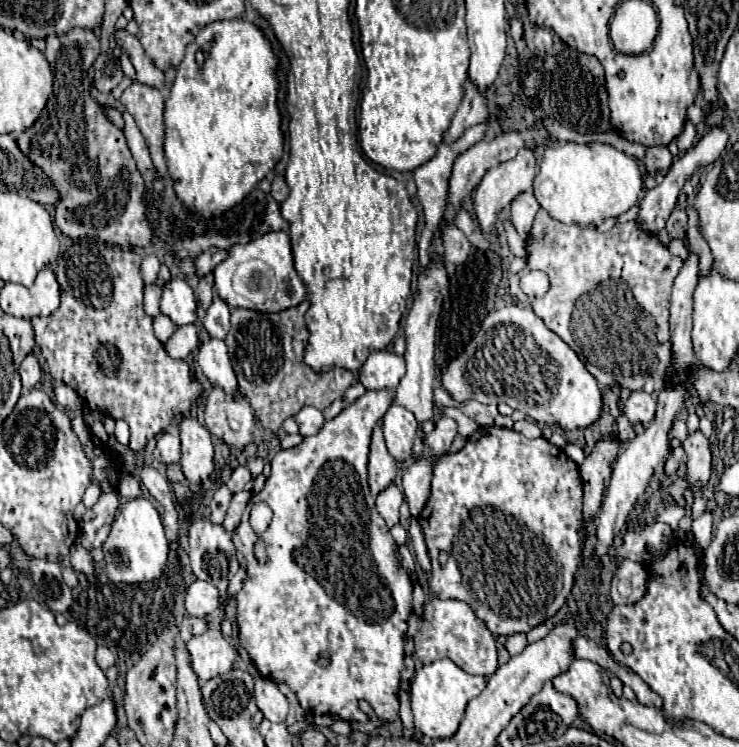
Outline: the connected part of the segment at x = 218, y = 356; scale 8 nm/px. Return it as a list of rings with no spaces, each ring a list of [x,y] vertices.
[[[209,338],[209,340],[201,342],[197,358],[199,358],[199,366],[201,366],[203,374],[207,376],[207,380],[211,384],[221,386],[227,394],[237,392],[235,372],[233,372],[231,360],[227,356],[227,346],[223,340]]]

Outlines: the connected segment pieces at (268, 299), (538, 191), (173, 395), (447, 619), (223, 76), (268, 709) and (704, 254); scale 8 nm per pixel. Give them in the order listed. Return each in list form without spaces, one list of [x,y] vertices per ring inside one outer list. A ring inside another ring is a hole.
[[[267,232],[247,244],[229,248],[227,258],[213,270],[217,294],[229,304],[229,308],[249,308],[259,312],[281,312],[297,306],[307,298],[303,282],[293,268],[291,242],[287,232]]]
[[[553,140],[543,152],[535,176],[535,198],[547,214],[563,224],[601,226],[605,218],[619,216],[639,202],[643,180],[635,158],[611,144],[575,144]]]
[[[79,242],[79,244],[73,244],[69,250],[65,250],[59,260],[57,260],[57,268],[55,268],[55,276],[57,276],[57,282],[61,286],[61,306],[49,316],[43,320],[43,316],[37,316],[31,320],[33,328],[35,328],[35,338],[37,338],[37,344],[41,348],[41,354],[45,356],[47,360],[47,366],[49,366],[49,372],[51,376],[57,380],[57,382],[63,382],[67,386],[71,386],[79,396],[81,400],[91,408],[91,410],[99,410],[99,412],[105,412],[109,414],[111,418],[115,420],[125,420],[131,428],[131,444],[129,448],[131,450],[143,450],[147,440],[151,440],[153,436],[157,436],[159,432],[163,432],[173,418],[181,416],[181,414],[187,414],[189,412],[189,406],[191,402],[201,394],[203,386],[197,382],[197,380],[191,380],[191,370],[187,366],[185,360],[175,360],[171,358],[163,344],[157,340],[157,336],[153,334],[153,318],[145,314],[143,310],[143,280],[141,280],[141,272],[139,272],[139,264],[141,264],[141,256],[135,254],[133,250],[127,250],[127,248],[107,248],[107,246],[101,246],[95,244],[95,242]]]
[[[431,600],[425,604],[423,624],[415,634],[415,654],[423,664],[449,658],[467,674],[489,678],[497,670],[495,638],[487,626],[473,614],[473,610],[459,600]]]
[[[243,18],[213,22],[199,32],[195,46],[187,46],[171,94],[165,100],[165,156],[179,200],[187,208],[193,208],[201,218],[223,214],[239,204],[281,160],[283,132],[281,110],[277,104],[277,68],[279,58],[275,56],[265,32]],[[197,50],[205,50],[203,64],[195,60]]]
[[[267,678],[255,680],[255,700],[267,720],[285,722],[289,704],[287,704],[287,698],[277,690],[277,686],[271,680],[267,680]]]
[[[687,206],[685,208],[687,216],[689,216],[689,228],[687,228],[687,248],[691,252],[697,252],[701,256],[701,274],[707,274],[711,270],[711,264],[713,264],[713,256],[711,256],[711,250],[707,248],[707,242],[703,240],[703,234],[699,232],[699,214],[695,212],[695,206]]]

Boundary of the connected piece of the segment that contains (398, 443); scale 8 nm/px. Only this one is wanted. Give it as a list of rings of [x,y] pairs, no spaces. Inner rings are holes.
[[[393,404],[383,416],[383,434],[389,454],[403,462],[413,454],[413,444],[417,436],[417,420],[407,408]]]

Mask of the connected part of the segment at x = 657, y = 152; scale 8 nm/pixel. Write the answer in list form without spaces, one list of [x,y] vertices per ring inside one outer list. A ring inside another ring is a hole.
[[[659,146],[659,148],[651,148],[649,150],[649,162],[659,164],[659,172],[665,174],[673,164],[673,156],[665,146]]]

